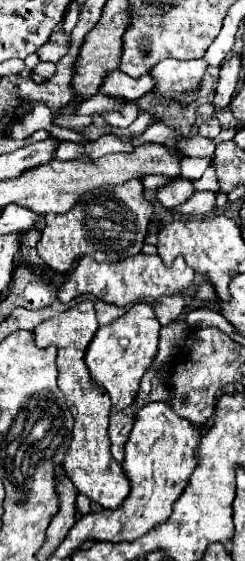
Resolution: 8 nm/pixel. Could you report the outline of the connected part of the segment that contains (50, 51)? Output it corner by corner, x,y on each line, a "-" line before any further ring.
62,23
56,25
56,29
52,31
50,39
46,45
42,45
36,55
40,57
40,61
50,61
50,63
58,63
66,53
68,53
68,45
72,43
70,33
66,33
62,29

